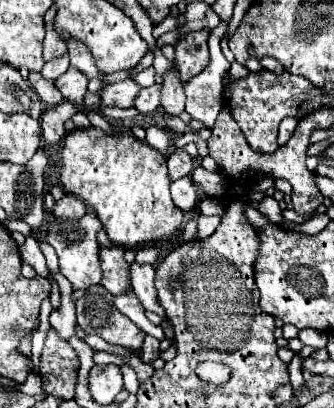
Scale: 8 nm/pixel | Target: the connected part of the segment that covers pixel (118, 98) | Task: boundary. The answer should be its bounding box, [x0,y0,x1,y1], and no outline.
[101,80,141,108]

